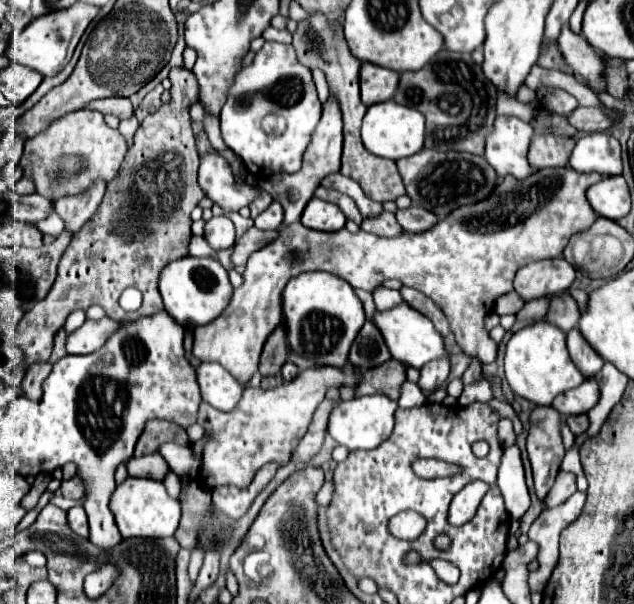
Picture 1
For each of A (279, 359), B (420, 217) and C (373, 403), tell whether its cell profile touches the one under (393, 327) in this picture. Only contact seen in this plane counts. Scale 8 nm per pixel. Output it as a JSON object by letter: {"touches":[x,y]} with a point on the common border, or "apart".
{"A":"apart","B":"apart","C":"apart"}

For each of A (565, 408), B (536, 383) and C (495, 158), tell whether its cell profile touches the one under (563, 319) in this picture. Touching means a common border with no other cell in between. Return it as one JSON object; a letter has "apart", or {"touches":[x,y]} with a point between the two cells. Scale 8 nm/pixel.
{"A":"apart","B":{"touches":[556,325]},"C":"apart"}

